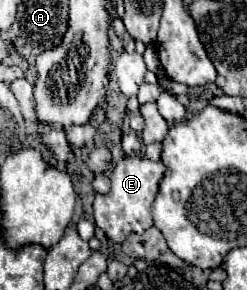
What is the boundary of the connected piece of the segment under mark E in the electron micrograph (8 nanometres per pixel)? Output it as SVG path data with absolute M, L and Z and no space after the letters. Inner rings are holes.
M123 157L115 163L111 171L111 191L107 195L95 195L93 201L93 215L99 229L105 231L105 235L113 243L123 243L129 233L145 233L149 227L153 227L151 221L151 201L155 199L159 177L163 177L163 163L161 161L149 161L147 157Z

